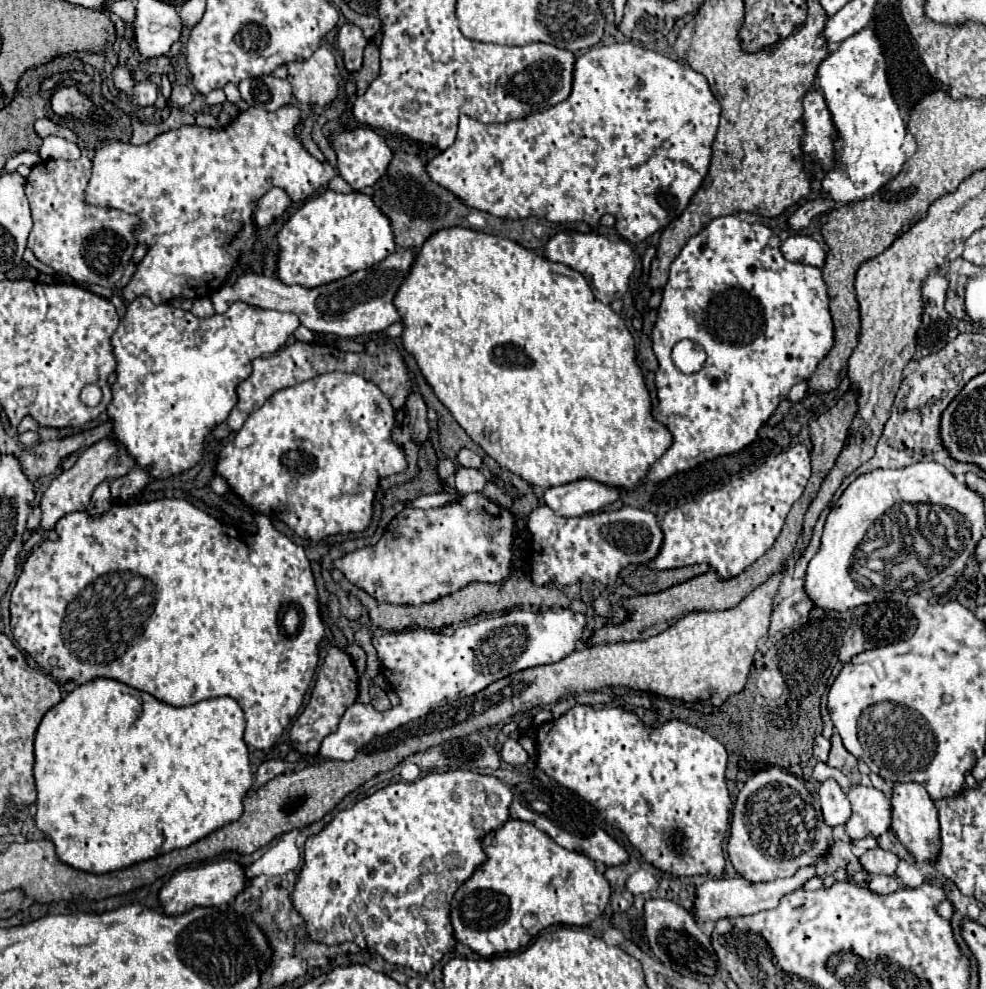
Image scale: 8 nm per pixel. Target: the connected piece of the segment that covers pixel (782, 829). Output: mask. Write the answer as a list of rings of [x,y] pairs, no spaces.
[[[769,767],[745,781],[733,805],[727,843],[729,859],[741,877],[753,883],[791,877],[799,867],[817,863],[831,845],[831,829],[825,825],[821,807],[805,789],[801,777],[779,767]]]

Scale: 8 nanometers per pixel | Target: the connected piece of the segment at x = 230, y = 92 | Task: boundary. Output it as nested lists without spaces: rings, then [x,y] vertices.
[[[229,83],[229,85],[225,85],[225,97],[227,97],[227,101],[231,101],[233,105],[237,105],[237,109],[243,113],[245,109],[249,109],[249,105],[241,99],[241,95],[239,95],[239,89],[237,89],[237,85],[233,85],[233,83]]]

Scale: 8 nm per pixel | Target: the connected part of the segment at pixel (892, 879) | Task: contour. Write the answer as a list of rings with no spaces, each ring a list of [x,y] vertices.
[[[875,875],[871,879],[871,883],[869,883],[869,889],[875,891],[875,893],[893,893],[899,887],[901,887],[901,883],[899,883],[899,877],[897,875],[889,875],[889,877]]]

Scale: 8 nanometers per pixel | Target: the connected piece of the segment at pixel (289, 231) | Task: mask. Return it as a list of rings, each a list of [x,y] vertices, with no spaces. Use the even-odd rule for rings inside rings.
[[[325,191],[315,199],[309,199],[277,233],[279,249],[277,249],[277,279],[285,285],[301,285],[305,289],[313,289],[337,279],[343,279],[359,269],[373,267],[381,263],[395,251],[393,231],[389,219],[375,207],[373,199],[363,193],[335,193]]]

